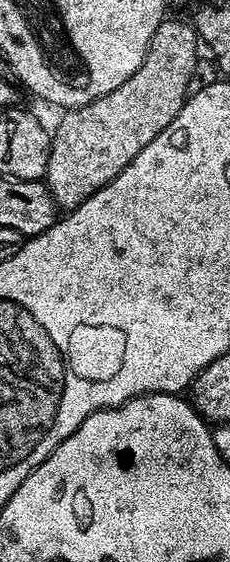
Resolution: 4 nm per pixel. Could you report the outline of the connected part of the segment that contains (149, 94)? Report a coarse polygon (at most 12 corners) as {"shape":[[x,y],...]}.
{"shape":[[167,18],[124,86],[61,113],[59,209],[108,186],[180,114],[193,23]]}

